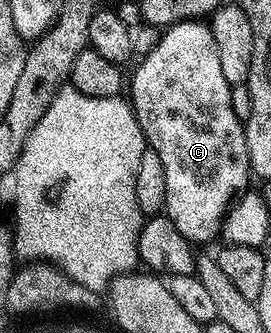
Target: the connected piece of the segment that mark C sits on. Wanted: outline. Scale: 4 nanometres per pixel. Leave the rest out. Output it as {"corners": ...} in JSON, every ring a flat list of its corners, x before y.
{"corners":[[189,19,179,21,176,25,169,25,161,33,164,34,161,35,160,42,141,59,140,66,132,75,130,104,144,132,147,148,153,149,158,155,158,159,162,159,162,167,166,167,166,203,164,204,166,216,173,221,178,231,191,243,212,241,215,237,219,238,221,236,224,216,232,202,236,200,238,195,243,194,249,188,248,177,250,178,250,170,248,168,248,148,246,147,246,135,244,134,244,121,237,117,234,113,234,107,231,106,233,86,228,85,226,75,222,75,222,63,218,59,218,47,214,43,211,28,203,20]]}

